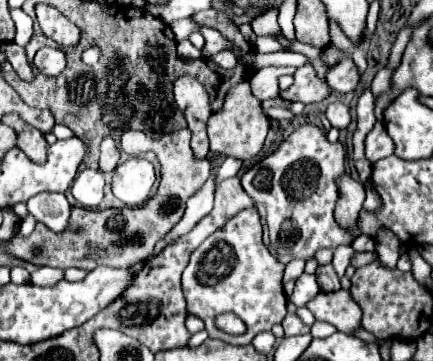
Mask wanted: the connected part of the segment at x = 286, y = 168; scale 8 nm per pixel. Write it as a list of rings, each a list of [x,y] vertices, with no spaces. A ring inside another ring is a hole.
[[[304,124],[298,126],[282,144],[276,152],[272,152],[270,156],[266,156],[262,162],[254,164],[244,176],[242,176],[242,186],[248,192],[248,196],[256,202],[256,210],[262,218],[262,226],[264,226],[264,244],[266,248],[276,256],[276,246],[286,246],[288,250],[288,258],[312,258],[314,252],[318,248],[336,248],[342,244],[352,244],[354,236],[342,228],[336,218],[334,218],[334,208],[338,202],[338,184],[336,180],[346,172],[346,148],[336,142],[328,142],[326,134],[312,126],[312,124]],[[290,224],[290,228],[282,234],[282,228]]]

